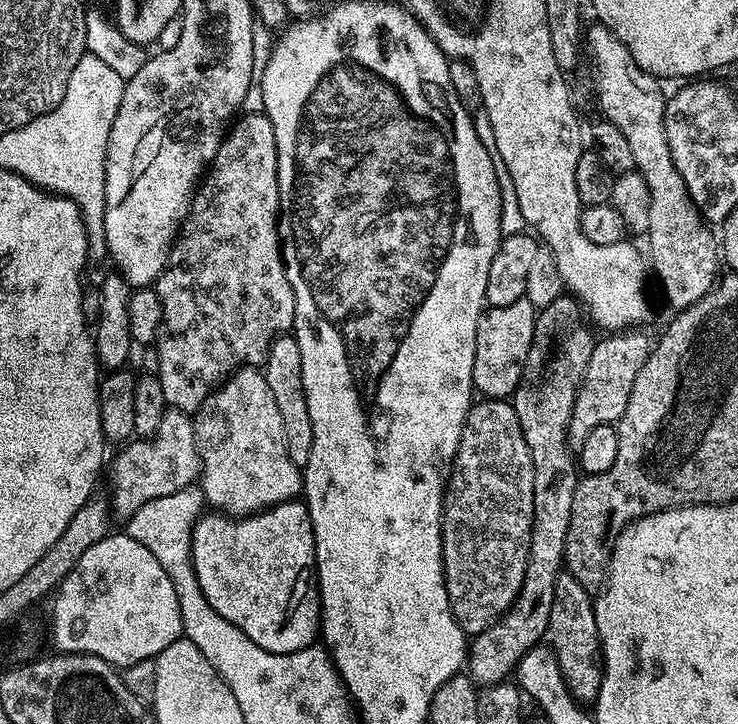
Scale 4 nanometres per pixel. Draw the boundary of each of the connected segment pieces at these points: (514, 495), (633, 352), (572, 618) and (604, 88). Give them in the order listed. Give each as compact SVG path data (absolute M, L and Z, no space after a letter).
M481 399L479 402L473 403L471 410L468 411L468 417L458 442L458 450L454 459L452 459L452 471L448 473L448 482L444 493L444 517L442 518L442 558L444 559L446 594L450 598L450 610L454 614L454 618L460 623L460 629L469 637L477 636L479 632L486 630L492 624L497 624L500 617L508 611L509 606L518 598L518 594L522 590L522 578L526 574L530 534L533 526L534 462L530 458L530 446L526 446L526 438L522 434L522 426L518 422L515 403L509 402L507 399Z
M620 330L605 336L608 336L605 340L600 338L596 341L584 371L584 381L580 383L578 398L574 402L574 414L568 427L568 442L572 446L586 442L586 434L590 434L594 426L619 422L630 402L634 378L638 378L638 370L642 370L650 351L650 340L648 344L640 330Z
M566 570L561 571L558 582L554 582L554 606L550 606L546 640L561 666L562 676L570 694L580 704L591 705L600 689L602 675L602 664L598 659L601 651L596 606L593 593L582 590L578 578L574 578Z
M592 22L592 25L587 25L586 28L586 56L592 59L592 68L596 71L596 98L600 102L600 108L602 111L603 119L608 120L614 126L618 126L618 130L622 130L622 134L626 137L626 142L630 145L630 151L634 153L634 162L636 163L635 171L642 174L642 178L646 178L646 186L650 189L650 226L646 233L646 239L648 239L648 248L646 247L647 255L650 257L650 268L653 273L656 272L660 275L660 284L664 287L664 292L668 295L668 300L673 304L673 309L683 310L691 306L694 302L698 302L706 295L712 288L716 287L718 283L718 277L722 272L722 256L718 251L718 240L711 232L709 225L704 222L700 222L700 225L696 225L692 221L694 217L693 209L690 207L690 201L688 198L688 191L686 186L682 182L682 176L678 174L678 166L674 166L674 158L670 158L670 146L666 142L666 130L664 129L664 102L666 99L666 92L660 89L661 81L655 76L651 76L646 70L642 70L642 66L638 66L638 62L634 62L634 54L630 54L630 50L626 50L626 46L619 40L606 25L599 22Z

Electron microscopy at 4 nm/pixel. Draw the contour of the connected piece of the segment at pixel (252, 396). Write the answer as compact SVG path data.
M245 366L236 369L223 384L220 385L216 391L205 398L202 406L196 413L192 421L194 426L194 434L196 435L196 449L200 451L200 463L202 465L202 491L204 499L209 505L212 504L217 513L227 514L232 518L248 518L258 512L263 512L275 506L275 504L286 504L295 501L301 495L304 478L302 475L301 465L292 461L290 454L286 450L286 430L282 426L282 413L278 411L278 406L274 403L274 393L270 390L270 386L266 386L266 378L263 371L256 366Z

